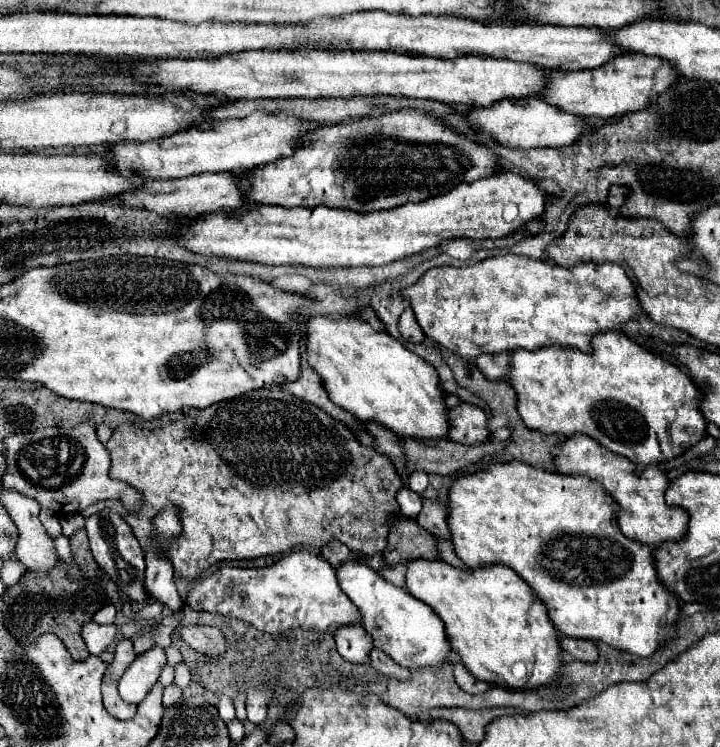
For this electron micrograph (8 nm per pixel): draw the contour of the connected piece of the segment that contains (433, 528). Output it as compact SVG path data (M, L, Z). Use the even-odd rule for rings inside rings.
M423 499L423 509L419 513L417 523L421 527L425 527L425 531L429 531L431 535L445 539L445 541L451 541L449 527L447 527L447 509L441 503Z

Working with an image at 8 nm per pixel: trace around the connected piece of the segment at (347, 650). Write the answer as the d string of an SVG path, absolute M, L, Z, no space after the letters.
M361 625L337 629L335 643L337 643L339 655L349 663L355 663L355 665L369 663L369 651L373 649L373 639L365 635L365 629Z

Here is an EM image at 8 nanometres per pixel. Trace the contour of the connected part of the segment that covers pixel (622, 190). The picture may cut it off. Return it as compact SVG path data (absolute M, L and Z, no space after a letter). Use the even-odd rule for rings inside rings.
M611 187L611 195L609 195L607 205L619 209L627 197L629 197L629 187Z

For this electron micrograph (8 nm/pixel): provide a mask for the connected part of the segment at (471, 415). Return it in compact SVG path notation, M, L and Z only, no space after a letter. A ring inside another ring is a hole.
M461 403L455 409L449 409L449 439L457 443L485 443L491 437L487 425L487 413L469 403Z

